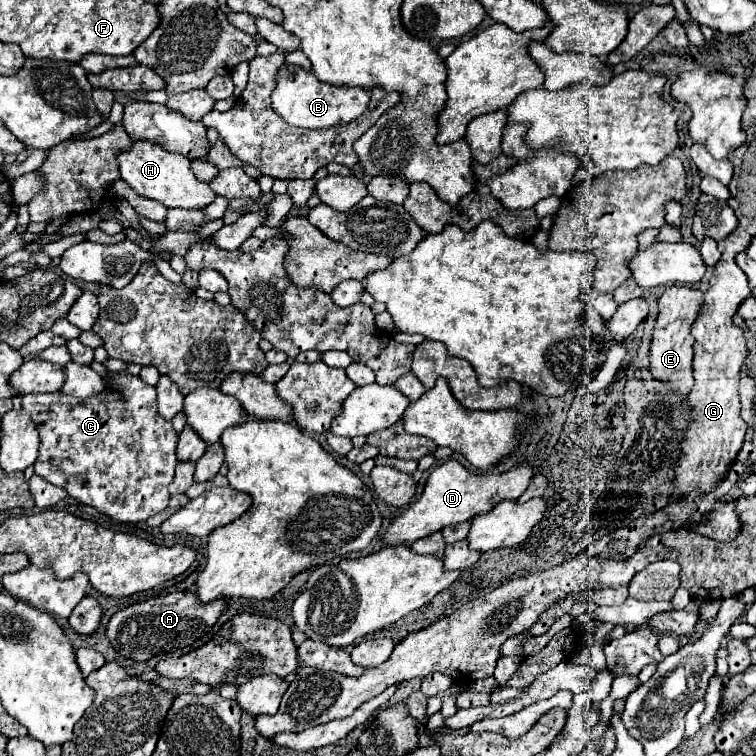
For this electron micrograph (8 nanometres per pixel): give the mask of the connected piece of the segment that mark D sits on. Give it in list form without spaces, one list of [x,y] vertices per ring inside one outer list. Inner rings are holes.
[[[448,460],[430,474],[422,496],[390,522],[382,536],[382,546],[410,546],[412,542],[426,538],[446,526],[468,522],[478,514],[486,514],[502,500],[518,500],[528,488],[532,476],[534,470],[530,464],[512,468],[504,474],[470,474],[470,470],[466,470],[460,462]]]

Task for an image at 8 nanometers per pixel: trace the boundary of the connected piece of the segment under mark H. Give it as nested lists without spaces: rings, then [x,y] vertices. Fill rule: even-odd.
[[[132,142],[128,152],[118,154],[120,176],[122,180],[142,198],[156,200],[166,208],[184,208],[184,210],[202,210],[216,200],[212,188],[206,182],[200,182],[190,170],[190,160],[182,154],[172,154],[154,142]]]

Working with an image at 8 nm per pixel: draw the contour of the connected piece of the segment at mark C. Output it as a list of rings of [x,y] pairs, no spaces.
[[[114,374],[106,380],[104,394],[98,394],[98,398],[58,398],[58,392],[22,396],[22,408],[30,414],[40,434],[40,456],[34,462],[34,472],[46,482],[64,488],[74,500],[96,508],[116,522],[148,520],[156,512],[166,510],[170,500],[168,486],[178,464],[174,456],[178,434],[158,414],[156,406],[156,388],[130,374]]]

